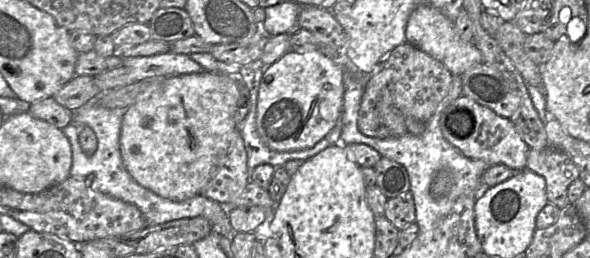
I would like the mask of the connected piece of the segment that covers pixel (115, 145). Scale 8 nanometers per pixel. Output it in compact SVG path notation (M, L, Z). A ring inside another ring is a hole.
M91 99L86 104L71 111L73 111L72 123L62 129L71 145L70 177L86 181L95 191L135 205L144 215L148 226L201 216L209 221L212 231L215 233L225 237L231 237L235 234L229 222L228 207L222 206L203 195L196 195L184 201L166 199L141 186L131 177L123 164L120 151L120 133L125 109L108 109L99 105L97 99ZM81 126L90 127L96 135L97 150L91 156L87 156L80 146L78 133Z

